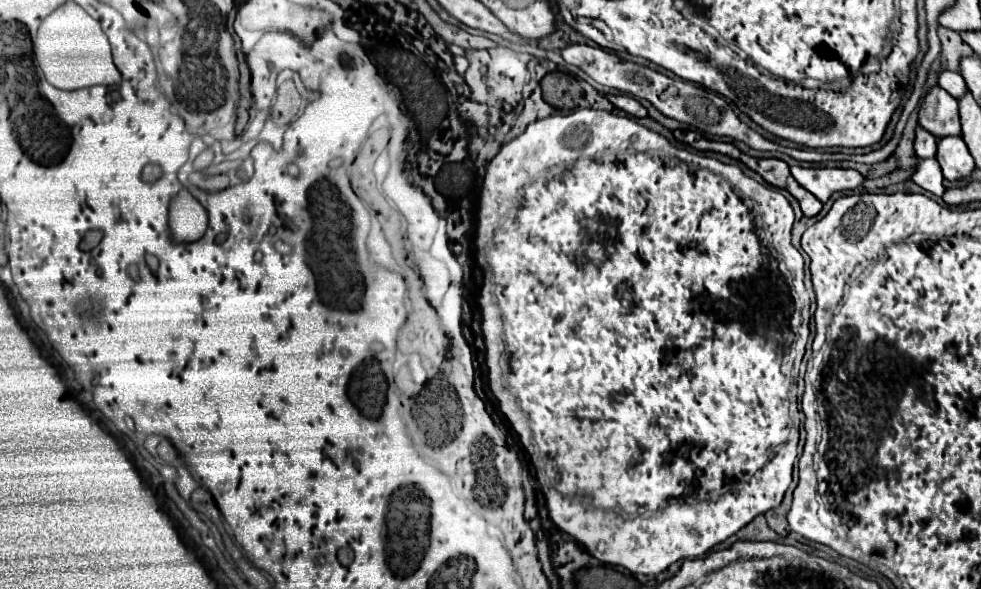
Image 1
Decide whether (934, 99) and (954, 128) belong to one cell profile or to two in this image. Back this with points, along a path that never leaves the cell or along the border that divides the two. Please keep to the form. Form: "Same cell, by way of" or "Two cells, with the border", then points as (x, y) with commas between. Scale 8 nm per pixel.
Same cell, by way of (928, 124), (945, 132)

